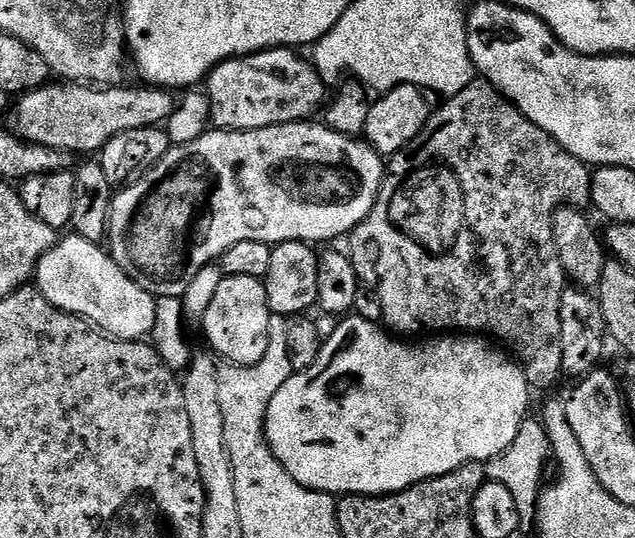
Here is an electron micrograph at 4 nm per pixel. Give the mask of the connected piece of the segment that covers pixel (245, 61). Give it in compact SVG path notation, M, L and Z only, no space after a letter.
M285 47L282 49L265 49L263 53L252 53L249 57L231 57L228 61L223 61L221 65L215 65L211 73L206 78L206 96L208 99L208 106L212 108L211 124L217 129L234 129L243 131L246 129L261 129L262 127L274 127L275 125L288 125L291 121L306 121L313 115L312 112L316 108L319 110L325 104L326 96L324 97L324 89L326 89L326 82L318 75L316 66L312 64L311 60L299 57L299 52L293 51L291 48Z

